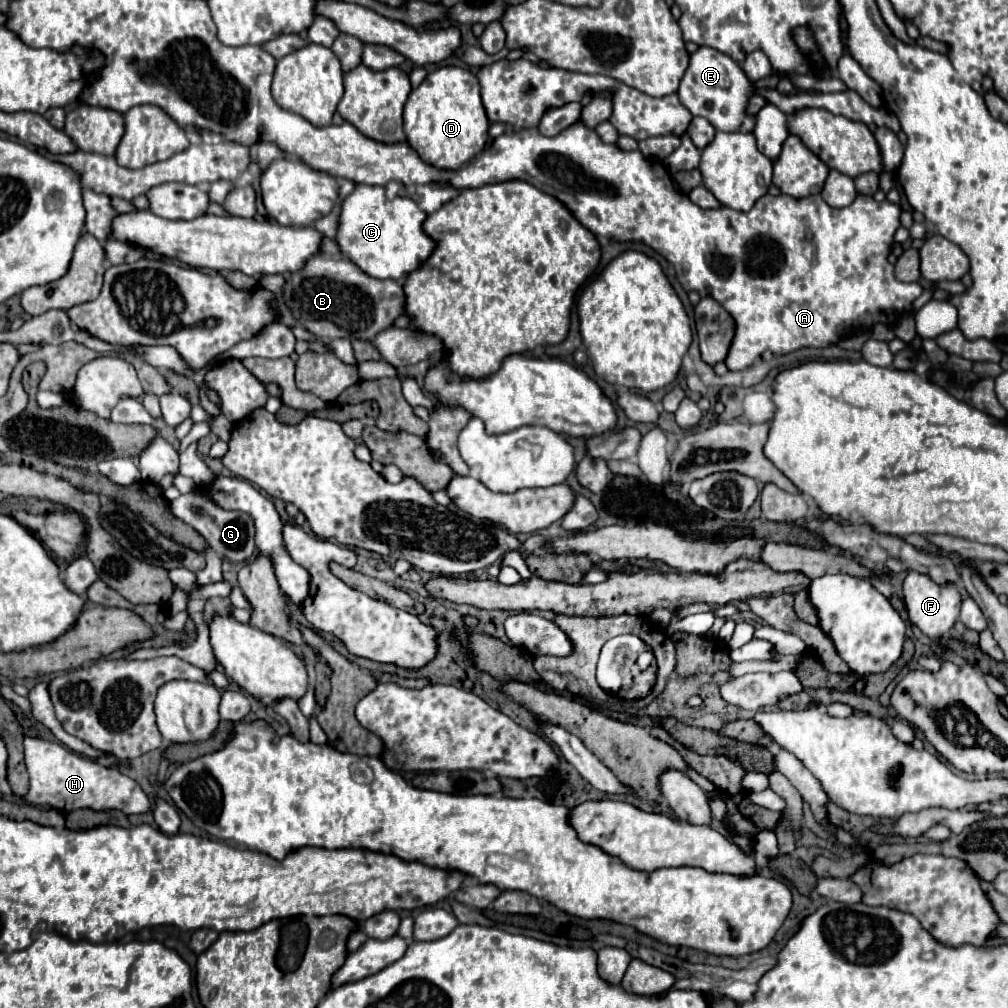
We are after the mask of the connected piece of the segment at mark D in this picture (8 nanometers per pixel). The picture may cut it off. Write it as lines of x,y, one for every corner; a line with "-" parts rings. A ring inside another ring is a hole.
442,66
410,92
404,106
404,134
410,148
438,170
458,170
482,152
488,140
488,118
476,76
458,66

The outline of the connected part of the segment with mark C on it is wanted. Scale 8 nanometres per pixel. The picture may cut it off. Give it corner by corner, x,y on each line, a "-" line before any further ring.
358,184
354,192
344,198
336,240
342,254
360,266
368,276
402,280
410,272
418,270
436,250
436,242
422,228
424,220
426,212
422,212
414,200
396,196
390,202
384,196
382,186

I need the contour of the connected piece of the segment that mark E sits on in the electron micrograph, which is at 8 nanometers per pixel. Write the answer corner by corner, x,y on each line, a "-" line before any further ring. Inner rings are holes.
700,46
690,56
690,64
680,80
678,96
682,106
686,106
692,116
706,118
716,128
716,132
736,132
746,116
746,106
754,90
754,84
748,80
738,62
716,48

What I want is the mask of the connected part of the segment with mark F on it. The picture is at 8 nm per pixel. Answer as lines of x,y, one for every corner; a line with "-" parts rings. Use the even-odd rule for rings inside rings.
908,572
906,580
904,580
904,606
908,612
910,622
928,638
938,640
942,638
956,622
958,614
960,614
960,604
962,604
962,596
956,584
936,584
934,580
930,580
924,574
918,572

